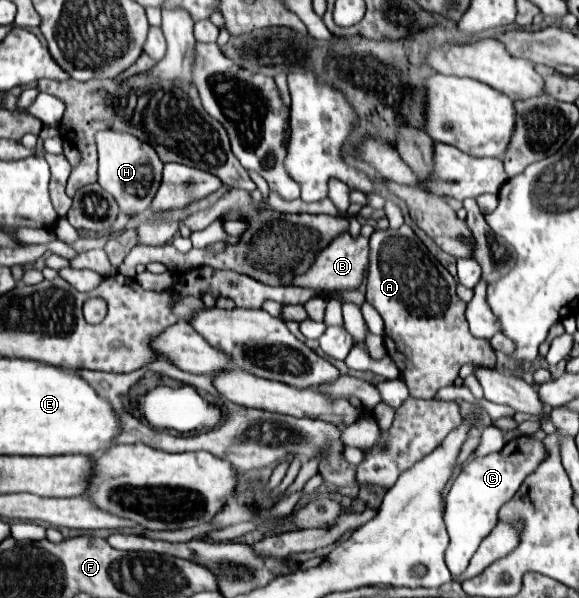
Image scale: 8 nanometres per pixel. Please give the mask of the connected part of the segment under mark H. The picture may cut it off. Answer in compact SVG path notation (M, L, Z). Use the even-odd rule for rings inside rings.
M100 130L96 134L96 148L98 148L98 184L110 192L120 210L128 214L144 212L154 194L158 192L162 180L162 160L158 158L156 150L148 144L138 140L136 136L120 130Z

